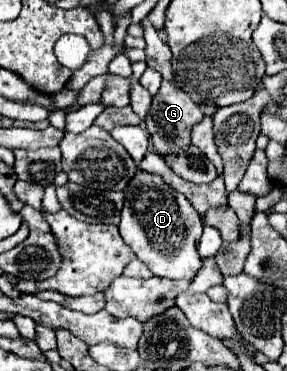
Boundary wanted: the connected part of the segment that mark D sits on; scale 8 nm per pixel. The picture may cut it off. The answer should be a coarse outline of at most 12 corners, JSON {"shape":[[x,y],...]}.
{"shape":[[156,174],[130,180],[118,228],[154,276],[194,280],[204,224]]}

